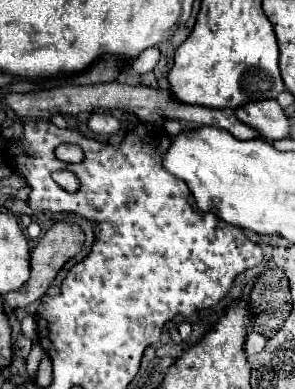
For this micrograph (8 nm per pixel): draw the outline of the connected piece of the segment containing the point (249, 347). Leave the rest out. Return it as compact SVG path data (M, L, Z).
M255 331L247 333L247 339L245 339L245 353L247 353L247 355L259 353L263 347L265 347L265 337L263 337L263 335L259 335L259 333L255 333Z

